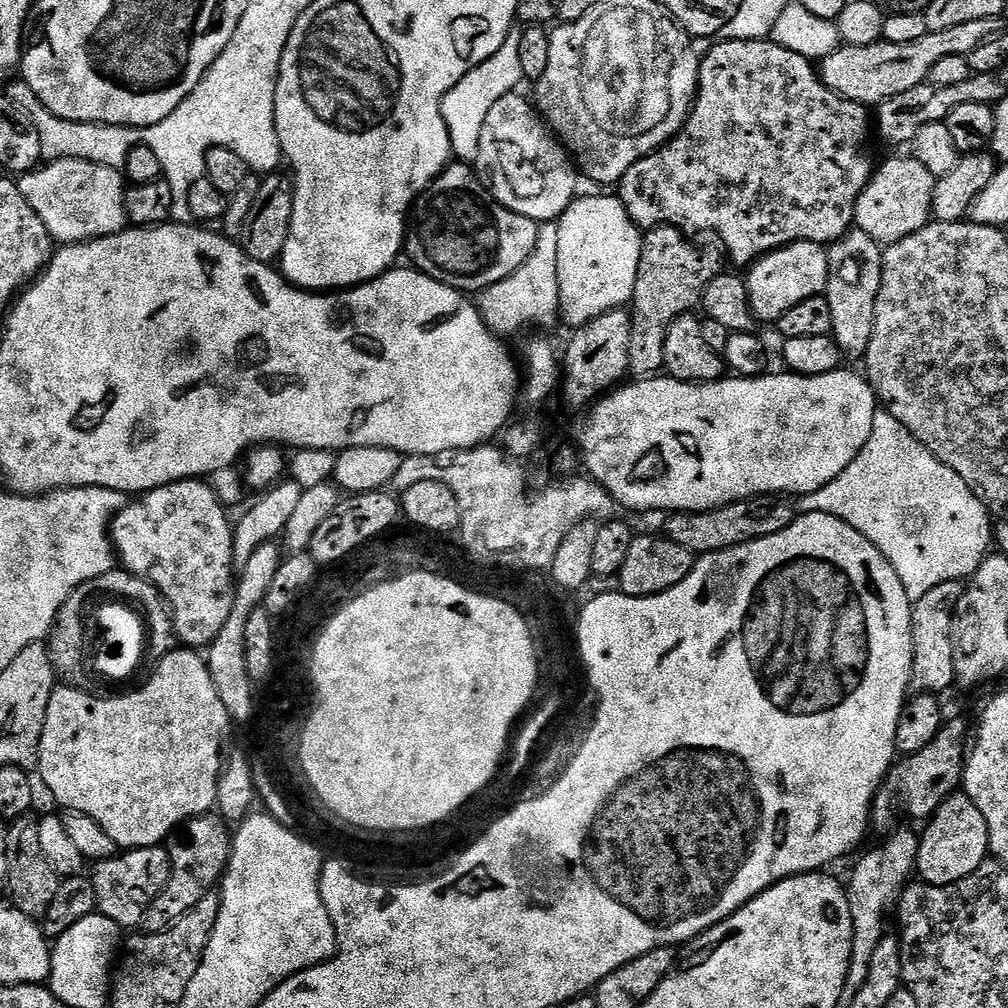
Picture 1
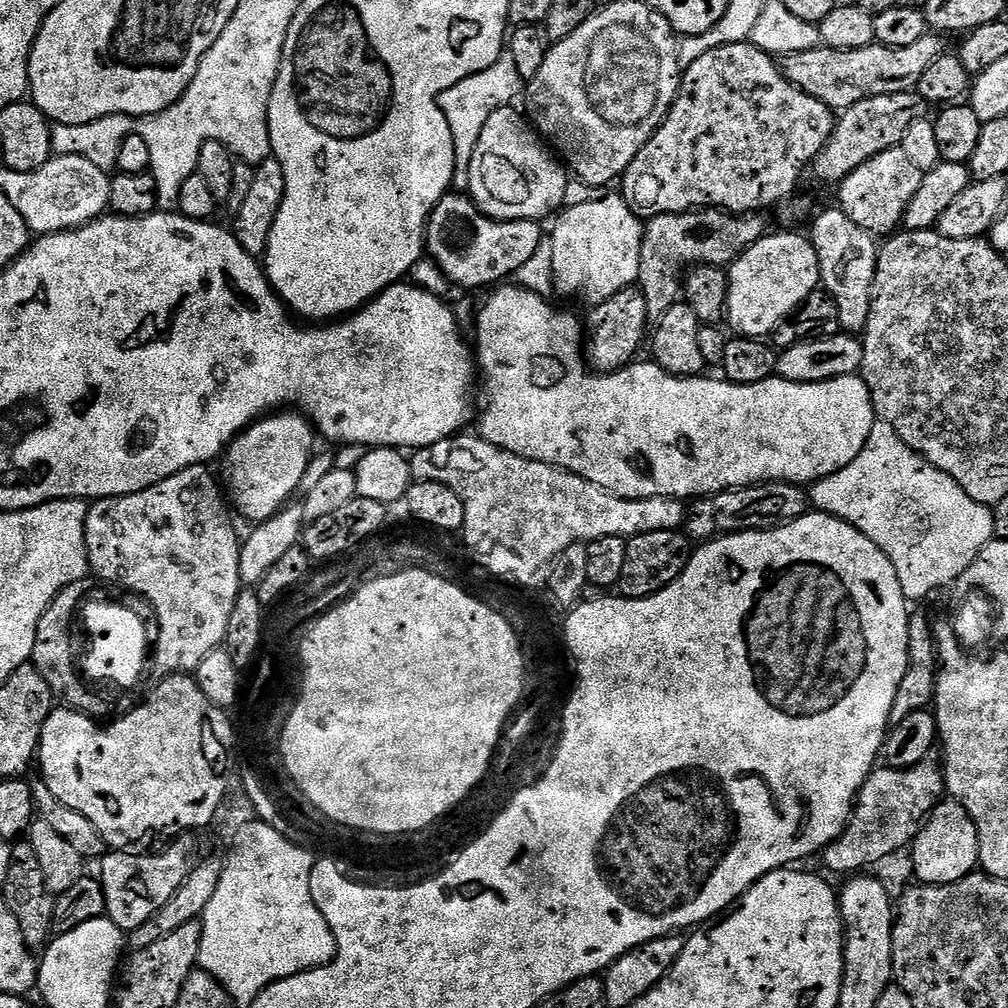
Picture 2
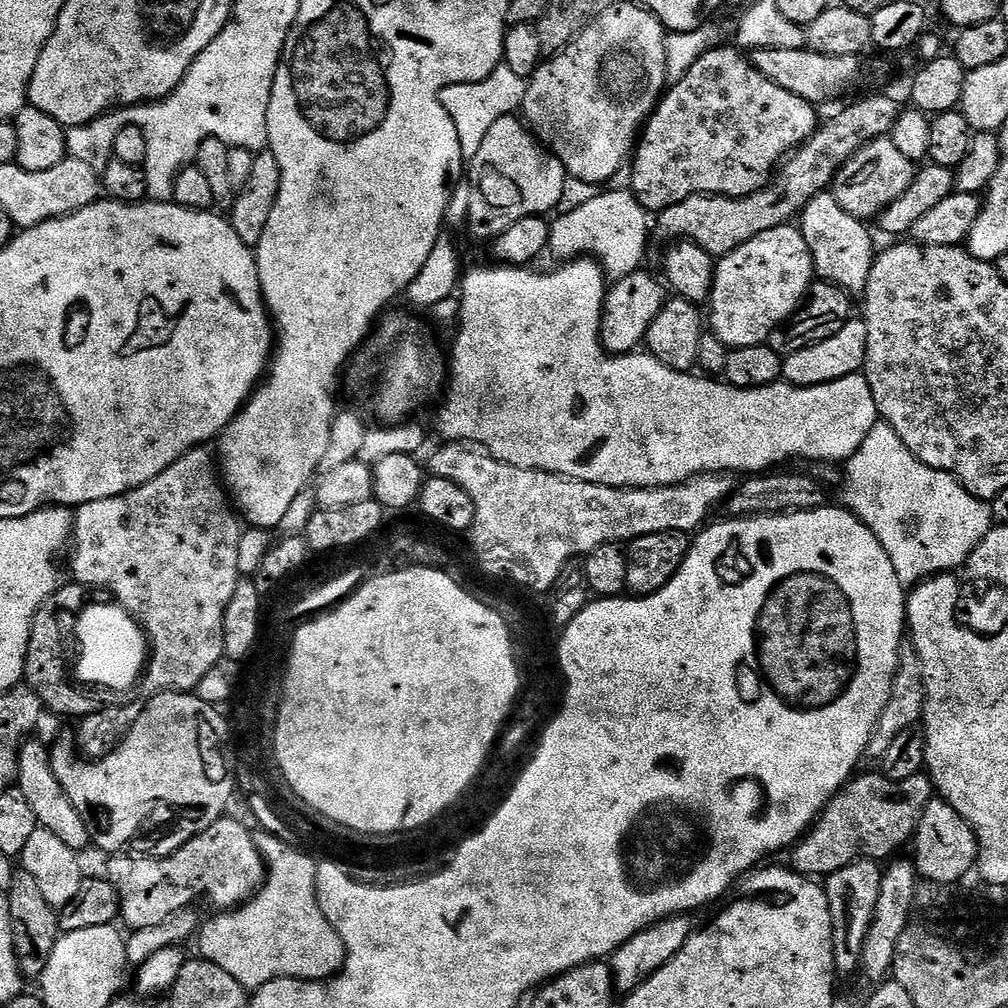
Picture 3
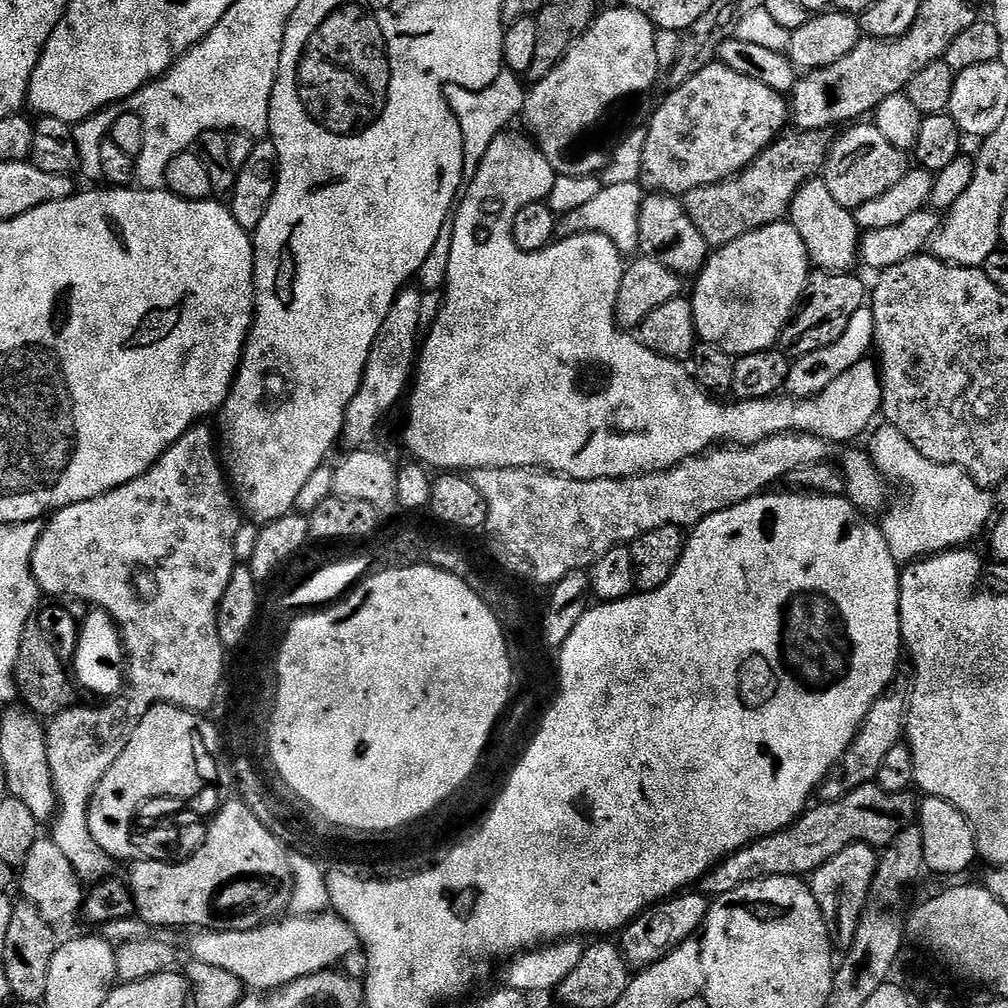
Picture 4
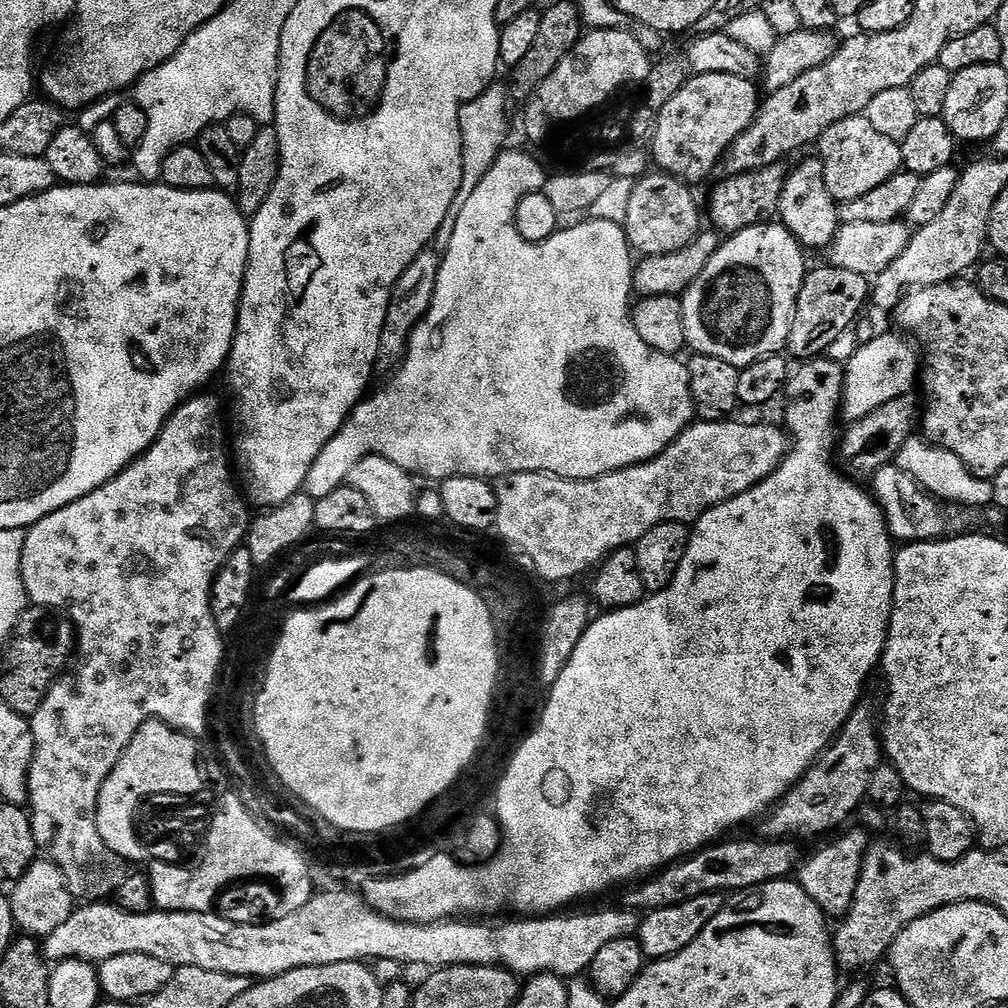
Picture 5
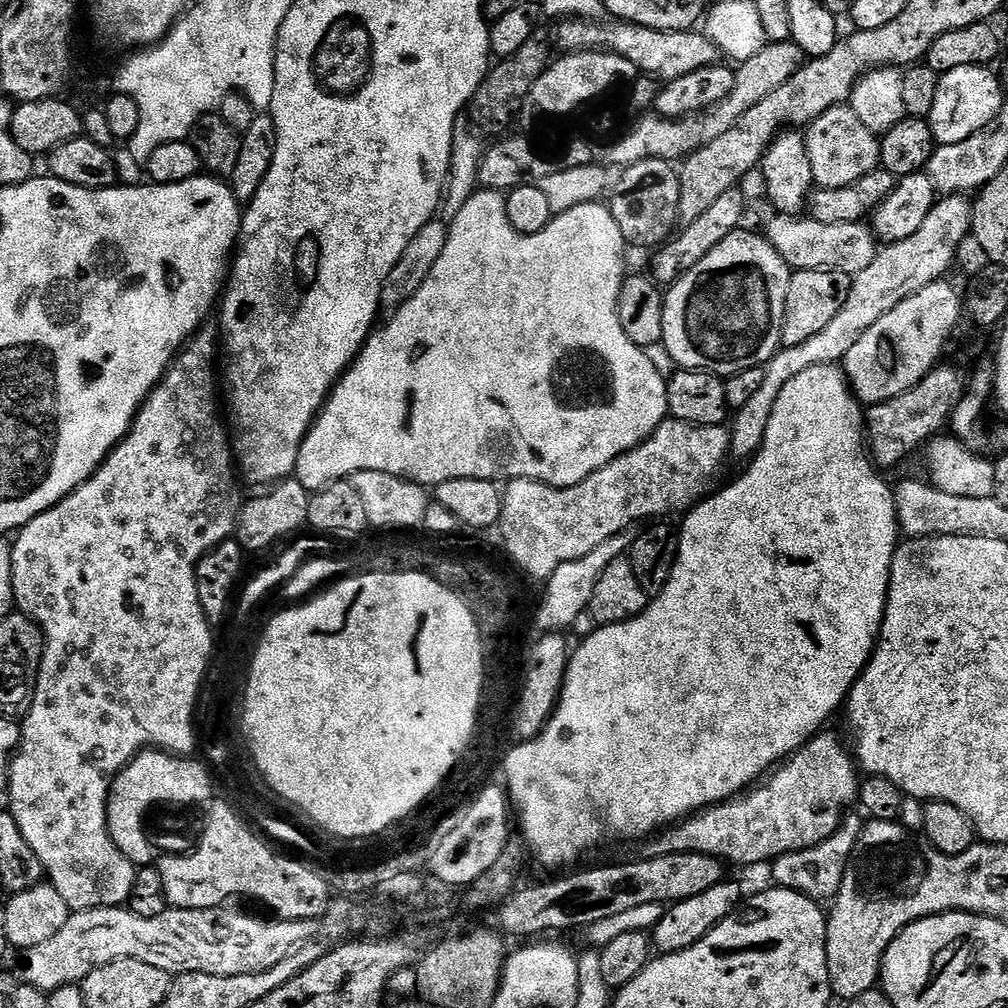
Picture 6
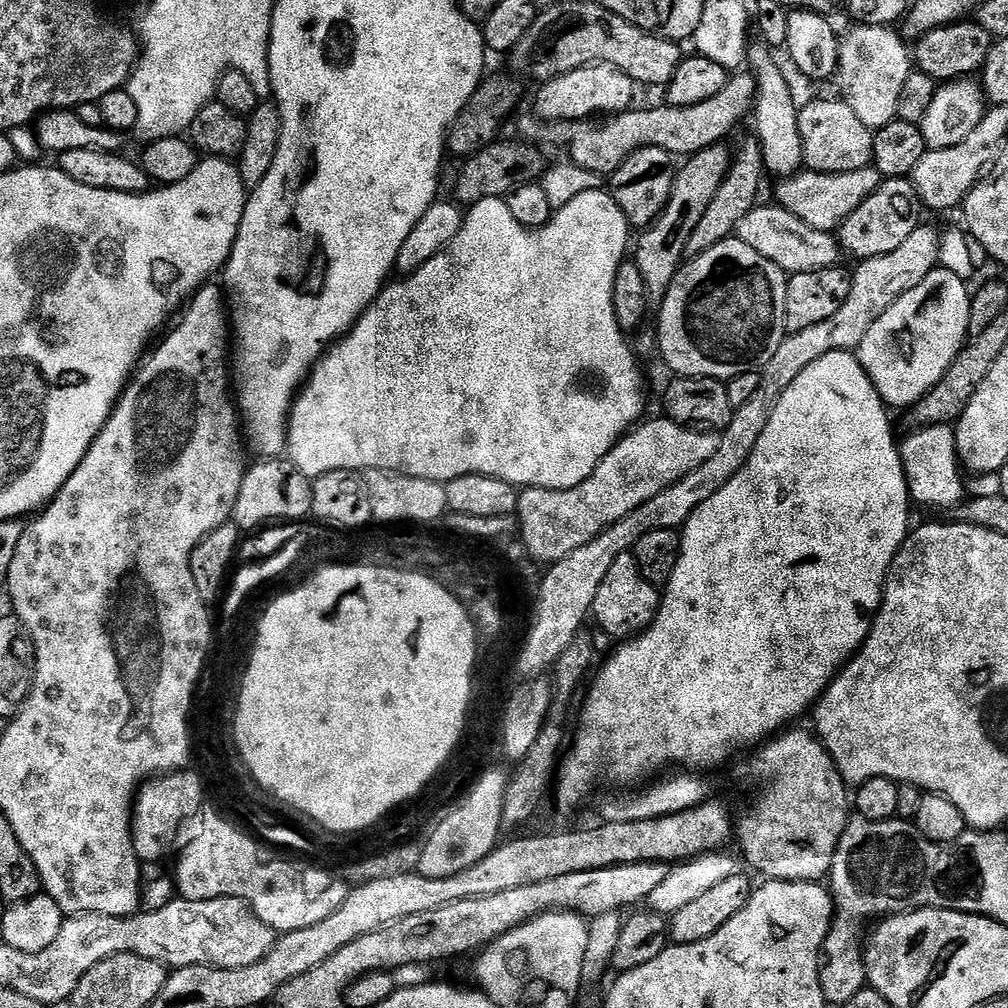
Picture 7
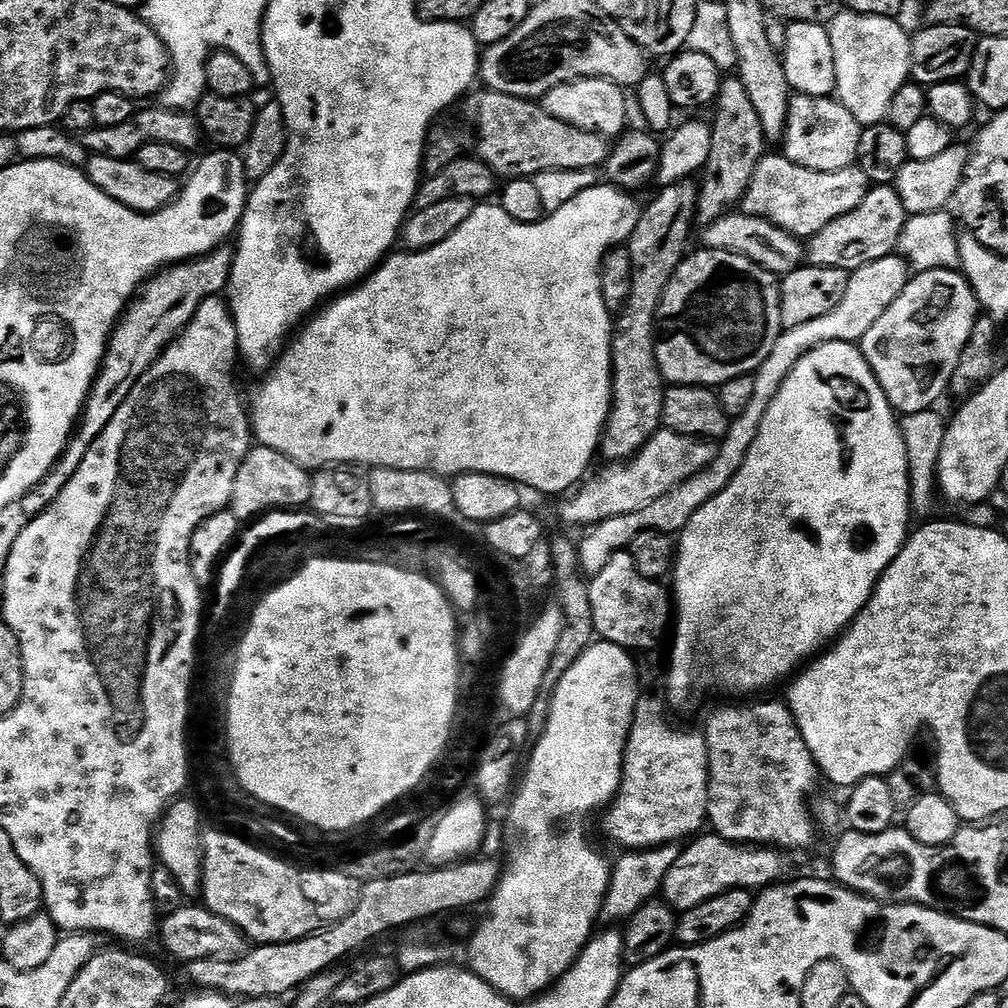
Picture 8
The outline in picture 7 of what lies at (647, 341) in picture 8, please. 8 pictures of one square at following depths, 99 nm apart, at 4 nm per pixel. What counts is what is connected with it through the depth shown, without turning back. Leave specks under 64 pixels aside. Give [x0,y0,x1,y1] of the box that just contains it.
[634,143,733,306]

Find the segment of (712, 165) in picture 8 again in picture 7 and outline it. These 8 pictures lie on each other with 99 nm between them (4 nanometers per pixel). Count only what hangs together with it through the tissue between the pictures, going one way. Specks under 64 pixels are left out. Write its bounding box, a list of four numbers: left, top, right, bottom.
[687,138,766,256]

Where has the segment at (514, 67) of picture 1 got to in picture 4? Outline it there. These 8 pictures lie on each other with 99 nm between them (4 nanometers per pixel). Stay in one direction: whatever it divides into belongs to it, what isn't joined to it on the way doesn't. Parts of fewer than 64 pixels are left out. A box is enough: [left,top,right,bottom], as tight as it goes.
[444,70,525,181]

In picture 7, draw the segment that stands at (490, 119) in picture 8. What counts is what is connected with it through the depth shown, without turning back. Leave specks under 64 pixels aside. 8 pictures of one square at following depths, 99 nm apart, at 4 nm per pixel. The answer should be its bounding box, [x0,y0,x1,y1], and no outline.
[516,70,757,178]

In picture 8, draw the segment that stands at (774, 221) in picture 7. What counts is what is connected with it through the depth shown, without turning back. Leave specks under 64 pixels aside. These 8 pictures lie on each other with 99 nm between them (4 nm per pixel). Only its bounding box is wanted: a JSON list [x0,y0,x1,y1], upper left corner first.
[702,210,806,278]

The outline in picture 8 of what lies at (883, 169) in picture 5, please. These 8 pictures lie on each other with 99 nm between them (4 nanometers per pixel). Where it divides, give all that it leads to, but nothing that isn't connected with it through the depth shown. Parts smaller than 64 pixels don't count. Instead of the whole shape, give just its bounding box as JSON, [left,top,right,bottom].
[782,95,862,170]

